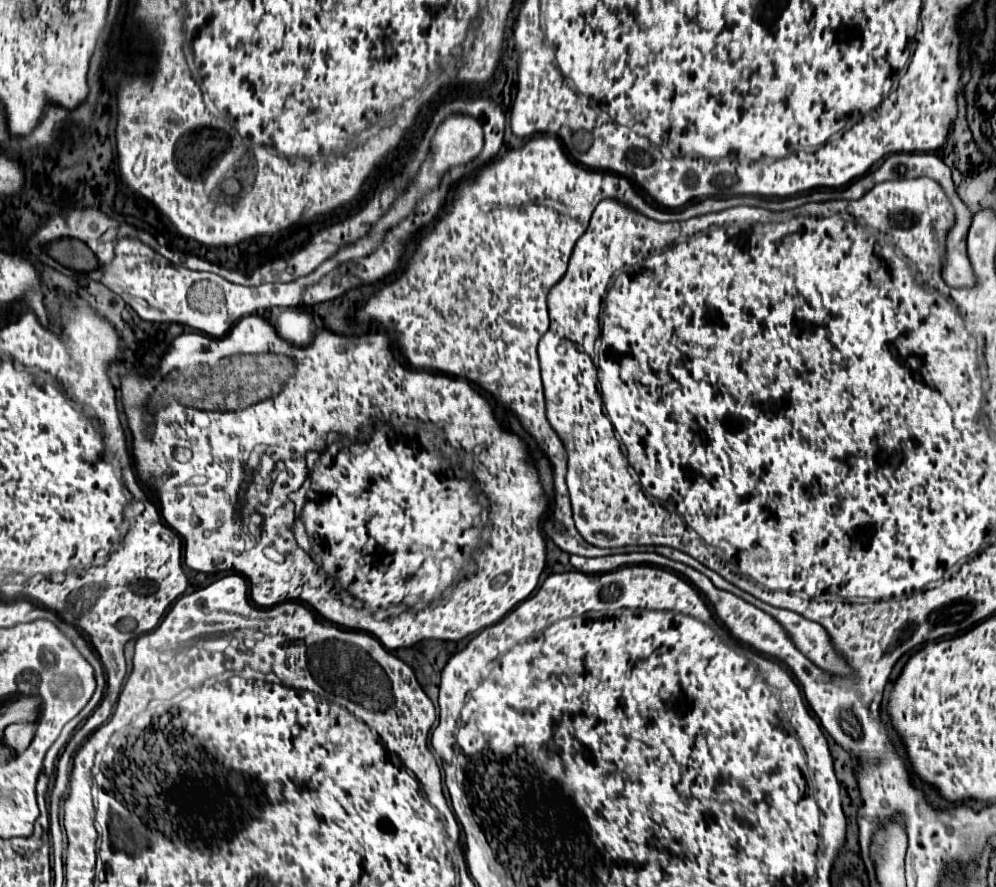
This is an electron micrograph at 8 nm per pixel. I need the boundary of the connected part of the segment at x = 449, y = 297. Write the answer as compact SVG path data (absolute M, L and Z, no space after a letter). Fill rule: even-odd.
M555 136L532 137L524 147L508 151L504 157L494 159L478 171L473 179L458 184L451 203L447 205L436 225L421 234L418 249L406 260L404 269L390 285L386 285L370 303L360 311L362 319L378 319L388 331L402 343L406 361L416 369L442 371L452 377L460 377L478 383L496 401L512 409L522 427L536 439L540 449L548 455L554 467L554 489L556 505L550 519L544 523L544 533L566 553L582 557L603 557L619 553L656 552L674 561L686 563L696 571L704 573L718 589L730 591L740 599L752 603L764 613L772 615L794 645L818 667L850 677L852 669L832 647L828 633L822 625L786 609L772 607L760 599L744 593L732 583L724 581L718 573L704 567L694 557L670 549L668 546L631 545L617 548L599 548L586 543L574 527L572 507L566 485L567 455L564 443L546 419L546 401L540 379L540 363L537 353L540 337L548 331L548 309L546 295L550 287L566 273L568 259L576 241L588 229L594 207L608 197L616 197L628 203L632 209L656 221L686 221L690 217L724 211L736 205L756 205L770 211L786 211L800 207L810 201L830 199L860 199L870 191L872 185L892 179L932 177L940 181L956 209L956 225L948 235L946 265L942 271L944 281L950 287L974 287L976 275L966 253L966 235L972 223L972 213L966 203L958 197L950 169L944 161L932 153L896 153L890 155L874 173L868 173L844 189L822 189L788 199L764 199L738 195L730 199L704 199L684 209L668 209L650 203L644 195L632 189L626 177L616 177L606 171L590 171L568 159L562 143ZM436 303L452 303L446 311L438 309Z

